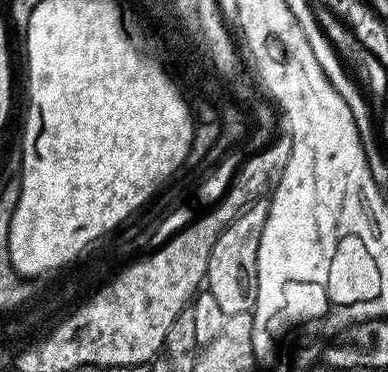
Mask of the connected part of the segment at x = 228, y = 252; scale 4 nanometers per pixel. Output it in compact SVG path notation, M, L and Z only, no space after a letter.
M269 198L257 199L235 217L216 237L216 245L212 245L212 257L208 257L205 290L216 297L220 309L224 309L227 317L232 315L248 315L254 311L258 296L258 254L260 253L260 237L264 237L264 225L268 221Z

